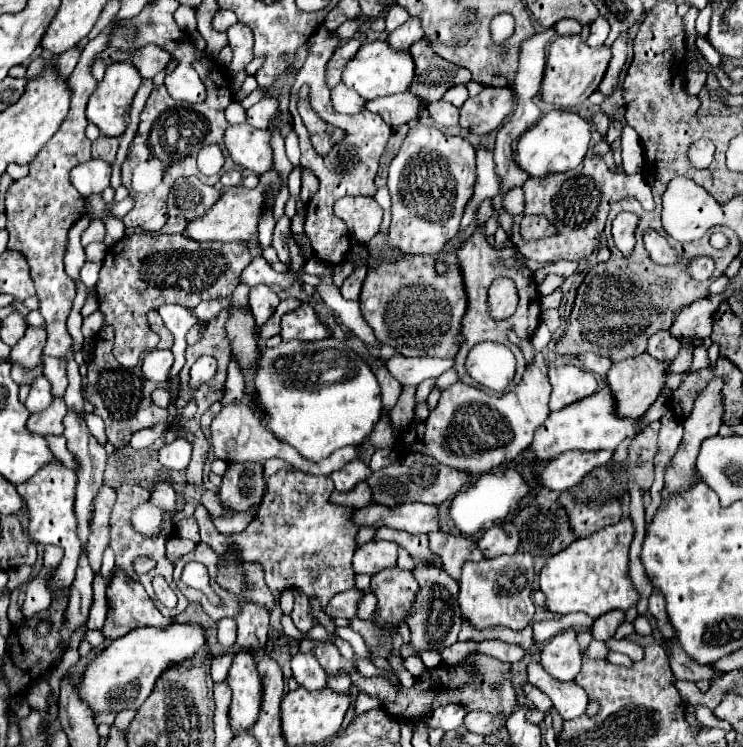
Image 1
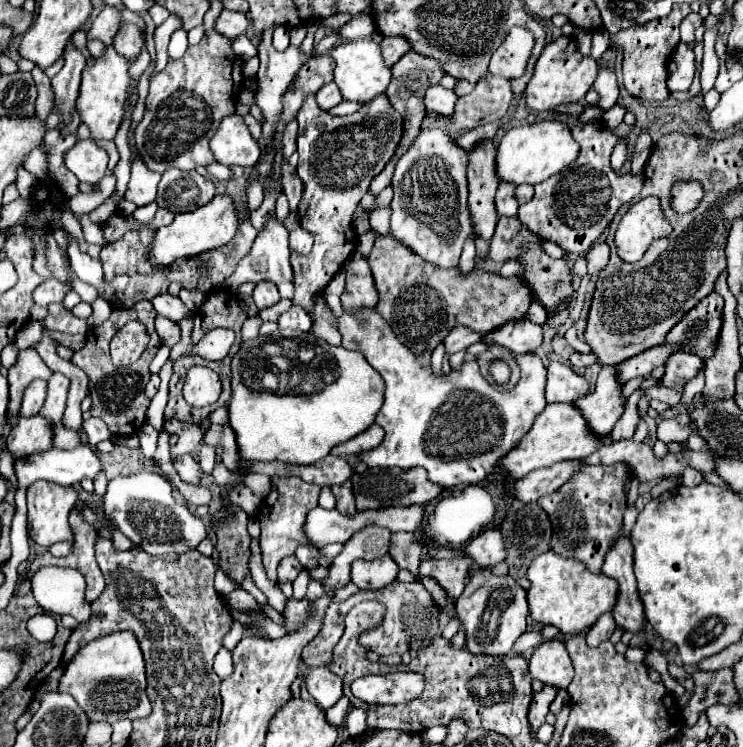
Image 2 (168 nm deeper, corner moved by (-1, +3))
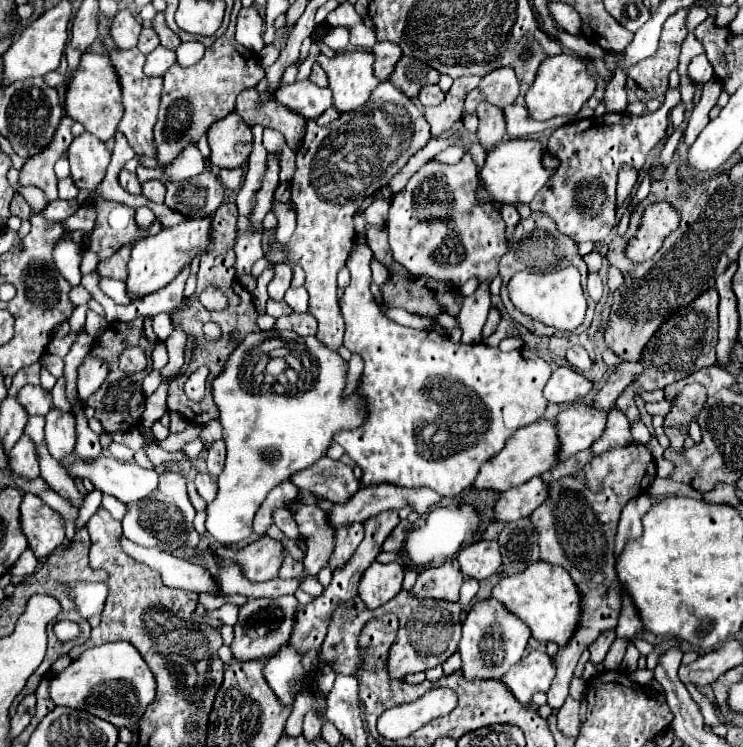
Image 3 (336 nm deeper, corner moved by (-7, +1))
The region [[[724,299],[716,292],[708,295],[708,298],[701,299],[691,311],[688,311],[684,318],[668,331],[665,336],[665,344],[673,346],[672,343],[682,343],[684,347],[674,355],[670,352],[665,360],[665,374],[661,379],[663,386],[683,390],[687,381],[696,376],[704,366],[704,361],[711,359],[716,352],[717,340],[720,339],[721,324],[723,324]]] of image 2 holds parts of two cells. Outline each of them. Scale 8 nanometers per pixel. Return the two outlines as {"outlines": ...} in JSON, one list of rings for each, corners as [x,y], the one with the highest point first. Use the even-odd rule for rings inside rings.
{"outlines":[[[[712,292],[674,324],[664,343],[670,346],[673,346],[672,343],[682,343],[684,347],[681,351],[696,354],[704,361],[711,359],[720,339],[723,310],[724,299]]],[[[678,350],[674,355],[670,352],[665,360],[665,374],[661,379],[663,386],[683,390],[687,381],[696,376],[704,366],[704,360],[696,354],[688,354]]]]}

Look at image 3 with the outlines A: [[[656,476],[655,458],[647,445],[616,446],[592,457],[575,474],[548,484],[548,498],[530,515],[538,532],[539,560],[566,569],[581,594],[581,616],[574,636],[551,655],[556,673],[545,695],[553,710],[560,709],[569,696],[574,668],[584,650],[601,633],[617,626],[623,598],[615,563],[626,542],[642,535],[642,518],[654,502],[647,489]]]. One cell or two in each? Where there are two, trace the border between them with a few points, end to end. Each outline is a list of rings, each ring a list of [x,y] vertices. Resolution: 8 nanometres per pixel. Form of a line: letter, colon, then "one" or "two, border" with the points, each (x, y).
A: two, border (646, 492), (634, 496), (620, 512), (614, 537), (613, 553), (616, 558)

